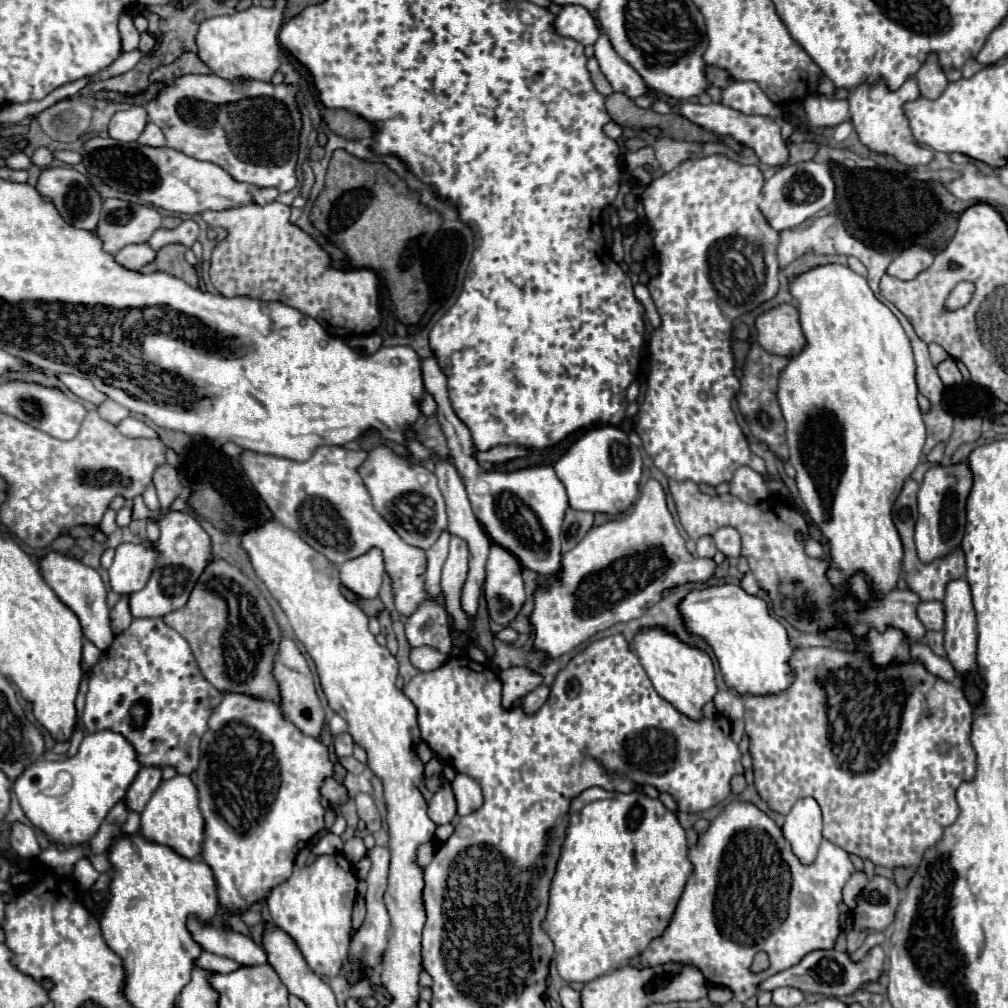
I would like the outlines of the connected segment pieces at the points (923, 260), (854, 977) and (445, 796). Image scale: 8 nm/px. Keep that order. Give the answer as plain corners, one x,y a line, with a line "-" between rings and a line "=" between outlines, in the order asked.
914,245
914,247
902,251
902,261
892,261
890,263
888,275
896,277
900,281
910,281
918,273
922,273
922,269
930,267
932,261
934,261
934,255
928,249
924,249
920,245
=
880,945
872,947
868,951
868,955
858,963
854,963
846,951
836,953
834,949
828,949
828,951
818,949
814,953
808,953
798,965
768,977
760,985
760,989
774,991
778,987
788,985
788,987
800,989
802,993
820,993
820,995
830,995
830,997
844,997
844,995
852,995
852,993
860,991
868,981
878,981
880,975
884,973
884,959
886,959
886,955
884,955
884,949
=
444,785
438,793
434,793
434,797
428,803
428,815
436,825
452,821
452,817
456,815
456,799
450,785

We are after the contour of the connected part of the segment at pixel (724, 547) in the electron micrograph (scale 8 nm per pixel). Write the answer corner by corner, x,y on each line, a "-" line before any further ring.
722,527
712,535
716,547
720,553
724,553
724,557
732,559
732,557
740,557
740,535
736,529
732,527

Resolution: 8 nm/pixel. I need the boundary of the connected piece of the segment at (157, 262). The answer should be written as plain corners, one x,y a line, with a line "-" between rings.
170,243
166,247
162,247
158,253
156,253
156,259
152,263
148,263
146,267
140,269
140,273
154,273
154,271
160,271
160,273
170,273
172,277
178,277
182,281
186,281
190,287
198,289
198,273
192,265
186,263
184,259
184,253
186,253
186,247
180,245
180,243

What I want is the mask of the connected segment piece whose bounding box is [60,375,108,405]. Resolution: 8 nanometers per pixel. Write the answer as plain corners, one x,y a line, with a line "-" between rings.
60,375
60,379
64,381
64,385
66,385
74,395
78,395
78,397
84,399
84,401
90,401
90,403
94,403
94,405
100,405
100,403
104,403
104,401
108,399
106,393
98,391
90,379
84,379
84,377
78,377
78,375

